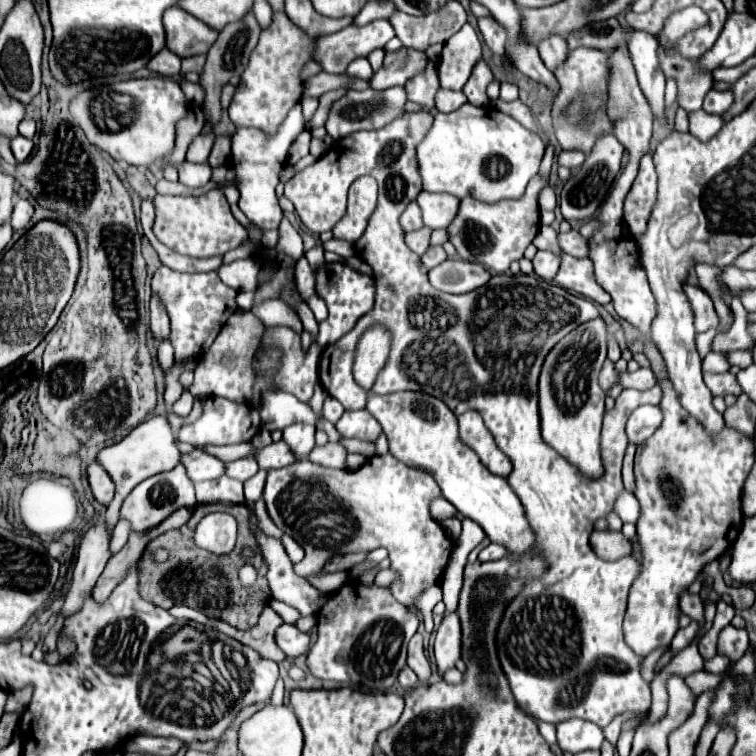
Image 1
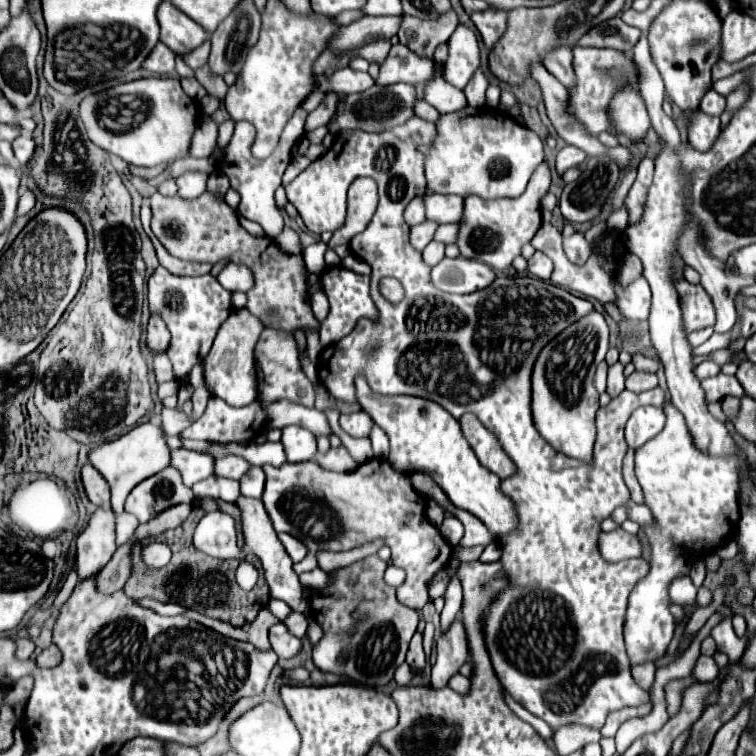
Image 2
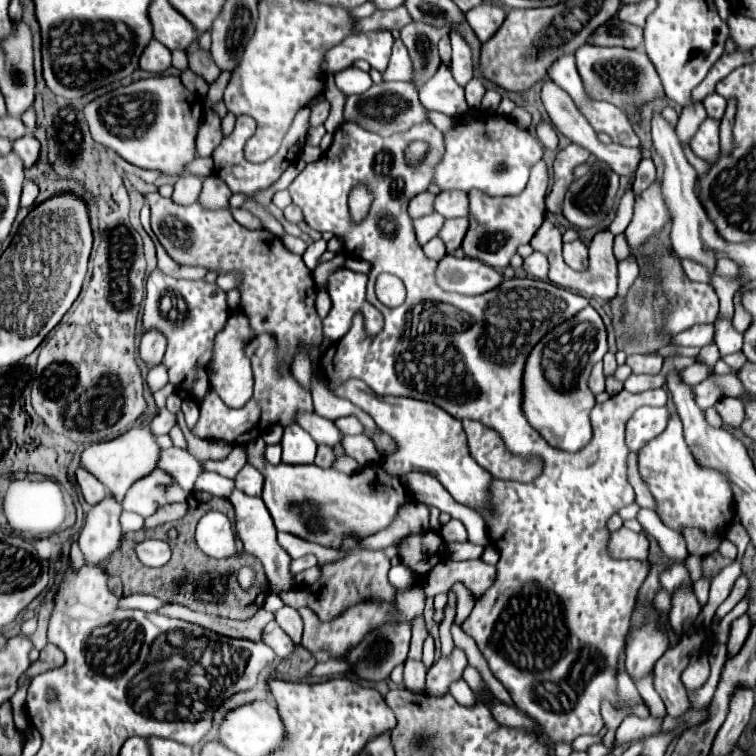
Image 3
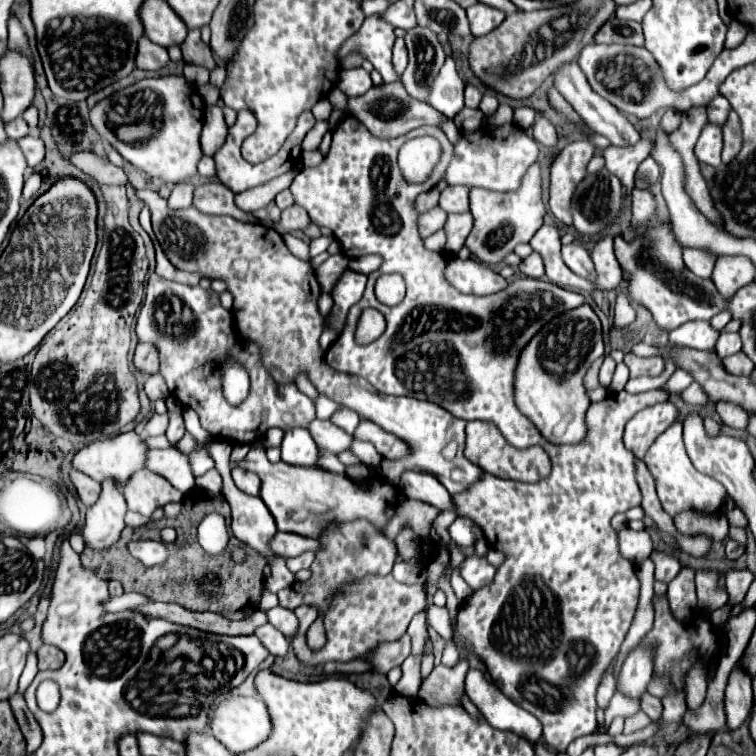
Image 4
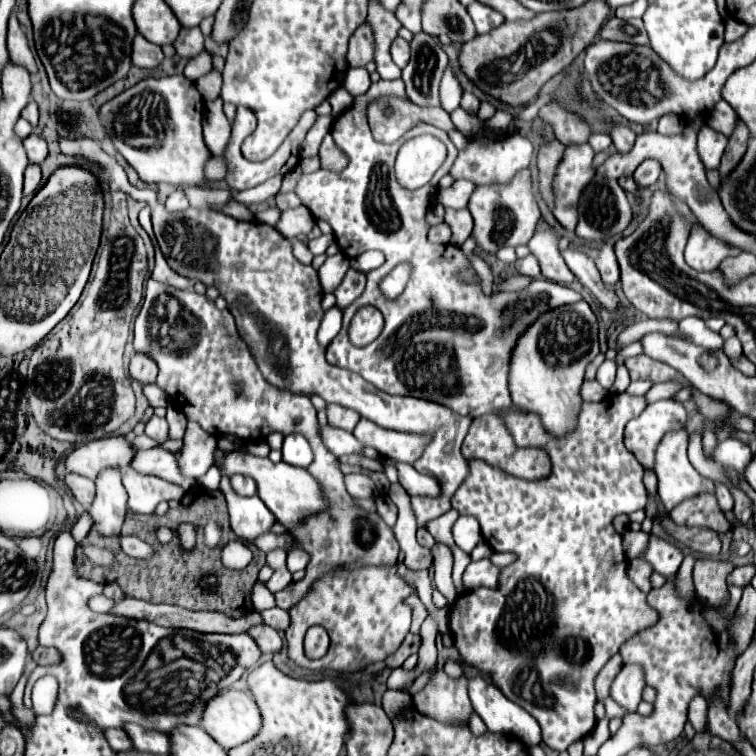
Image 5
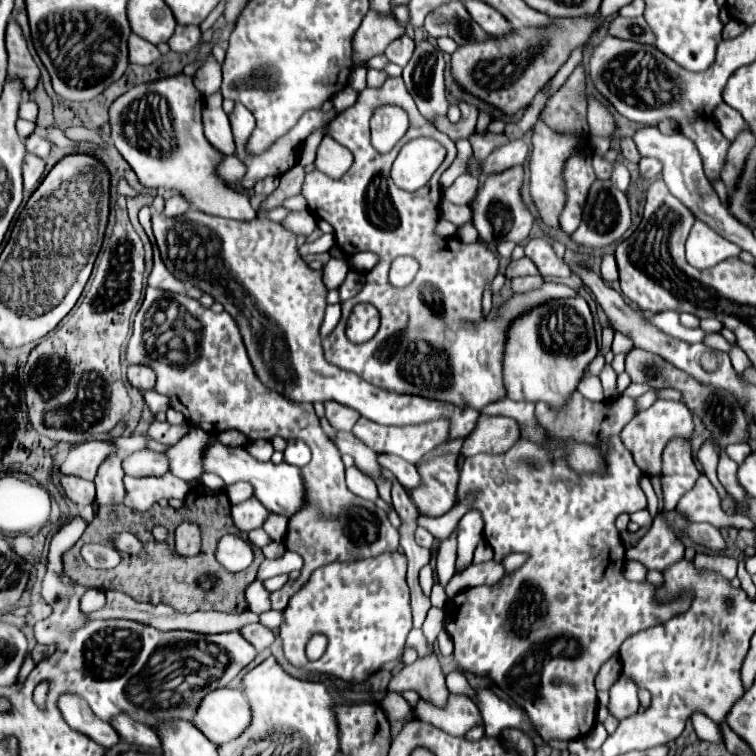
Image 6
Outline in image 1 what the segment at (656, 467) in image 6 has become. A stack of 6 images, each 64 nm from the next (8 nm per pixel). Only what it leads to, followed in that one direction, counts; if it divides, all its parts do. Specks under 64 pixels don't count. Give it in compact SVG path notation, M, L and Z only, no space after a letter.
M640 406L636 408L626 424L626 434L628 434L628 442L632 444L642 444L644 440L648 440L652 436L652 432L656 432L662 424L662 412L658 406Z

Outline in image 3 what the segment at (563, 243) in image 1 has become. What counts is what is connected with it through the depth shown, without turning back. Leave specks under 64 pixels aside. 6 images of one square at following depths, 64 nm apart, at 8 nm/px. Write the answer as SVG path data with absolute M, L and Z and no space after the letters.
M574 240L564 244L564 262L572 268L572 270L586 270L588 268L588 248L584 242Z

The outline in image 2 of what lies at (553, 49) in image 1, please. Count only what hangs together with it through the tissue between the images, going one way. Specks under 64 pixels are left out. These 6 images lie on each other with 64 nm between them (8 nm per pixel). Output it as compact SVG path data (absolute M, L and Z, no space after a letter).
M556 48L556 52L550 52L544 58L544 66L566 88L572 88L576 84L576 76L574 76L574 68L572 68L572 50L570 48Z

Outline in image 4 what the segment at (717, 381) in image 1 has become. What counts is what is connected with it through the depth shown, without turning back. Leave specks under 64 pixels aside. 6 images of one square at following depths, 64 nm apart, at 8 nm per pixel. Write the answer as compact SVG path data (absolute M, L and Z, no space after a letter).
M692 382L680 396L682 396L682 400L688 402L688 404L700 404L700 406L708 404L708 396L702 392L700 384L696 384L696 382Z

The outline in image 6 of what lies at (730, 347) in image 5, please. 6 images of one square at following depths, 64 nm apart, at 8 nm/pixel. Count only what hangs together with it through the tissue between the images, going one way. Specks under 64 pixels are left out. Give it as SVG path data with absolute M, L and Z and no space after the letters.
M734 346L734 350L730 352L730 360L732 360L732 366L736 368L736 372L738 374L742 374L746 368L750 368L752 366L752 362L750 362L750 358L738 348L738 346Z

